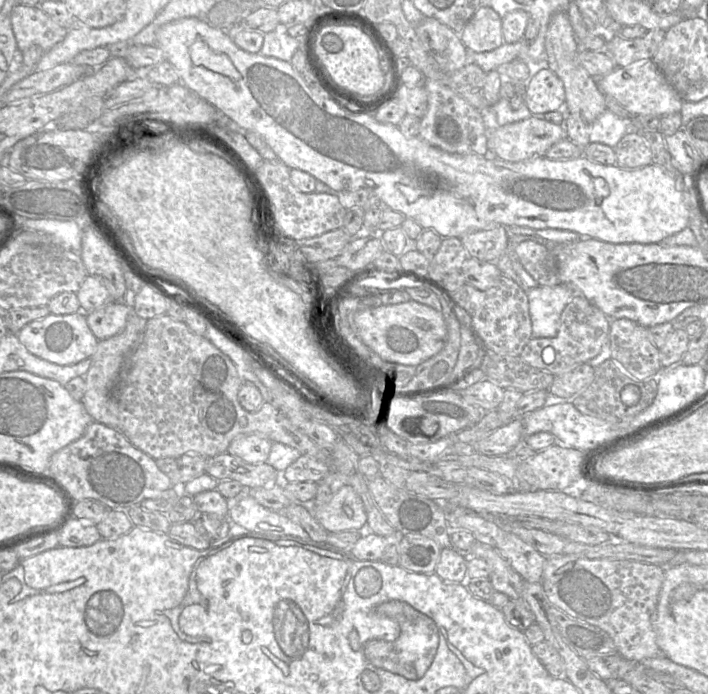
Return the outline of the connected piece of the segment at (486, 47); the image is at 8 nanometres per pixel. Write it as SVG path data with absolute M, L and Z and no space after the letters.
M481 5L467 22L460 38L467 49L476 53L492 51L504 43L502 19L491 7Z

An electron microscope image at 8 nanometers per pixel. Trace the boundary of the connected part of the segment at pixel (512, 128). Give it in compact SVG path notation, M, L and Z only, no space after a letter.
M532 115L489 131L487 147L493 157L517 163L545 157L549 148L564 138L567 138L564 125Z

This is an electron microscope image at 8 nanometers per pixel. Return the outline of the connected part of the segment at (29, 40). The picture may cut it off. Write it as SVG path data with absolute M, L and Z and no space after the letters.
M17 4L11 12L11 24L18 50L24 52L36 45L44 52L61 42L68 29L46 15L40 6Z

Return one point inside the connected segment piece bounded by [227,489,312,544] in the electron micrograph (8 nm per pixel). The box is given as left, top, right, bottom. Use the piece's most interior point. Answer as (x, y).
(258, 522)

